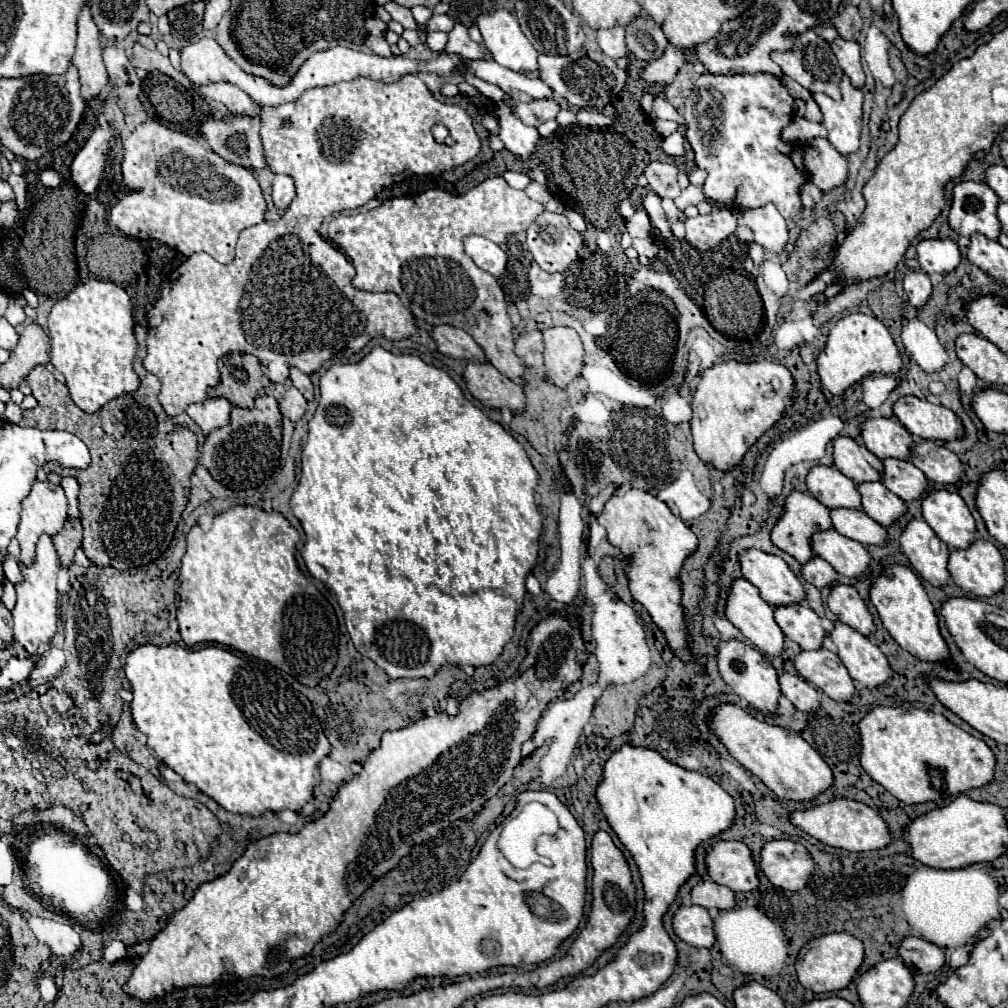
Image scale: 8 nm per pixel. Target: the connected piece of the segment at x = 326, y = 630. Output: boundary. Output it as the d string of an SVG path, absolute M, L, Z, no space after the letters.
M235 505L223 513L219 513L213 519L213 525L203 531L199 523L195 523L191 527L191 531L187 533L187 551L181 559L181 573L177 579L177 621L179 621L179 633L185 641L185 645L195 645L195 643L219 643L219 645L227 645L233 647L237 651L243 651L247 655L253 655L261 661L267 661L283 671L287 671L289 675L293 675L295 679L299 679L303 685L307 687L315 687L325 675L329 675L335 667L337 661L337 643L339 643L339 625L337 625L337 617L335 611L331 607L331 603L317 591L317 587L299 571L297 561L293 565L293 557L295 557L295 545L299 541L299 533L297 529L287 521L285 515L281 515L279 511L265 511L259 505Z

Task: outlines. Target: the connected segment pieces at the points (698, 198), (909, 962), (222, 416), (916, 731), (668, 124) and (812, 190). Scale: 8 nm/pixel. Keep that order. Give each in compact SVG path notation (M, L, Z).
M689 185L687 189L683 189L683 193L675 199L675 205L679 211L683 211L689 205L699 205L701 201L705 201L705 193L703 193L703 185Z
M905 937L899 947L899 957L909 969L919 973L935 973L945 963L943 951L921 937Z
M209 397L209 399L205 399L205 403L189 405L187 413L203 429L203 433L207 435L215 427L223 427L225 423L229 423L231 407L233 405L225 397L217 397L217 399Z
M875 707L859 721L861 753L859 763L871 779L883 785L893 797L903 803L927 803L927 801L947 801L951 795L965 793L975 787L983 787L993 779L995 757L985 741L965 733L963 729L949 723L943 715L917 709L917 707Z
M655 121L655 129L657 129L659 135L669 137L669 135L673 135L675 131L679 131L679 125L677 125L675 121Z
M805 181L801 185L801 201L803 201L805 207L813 207L815 203L819 203L821 201L821 195L823 195L821 189L813 181Z

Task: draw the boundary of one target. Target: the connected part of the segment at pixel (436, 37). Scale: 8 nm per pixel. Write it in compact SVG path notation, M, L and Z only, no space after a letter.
M425 27L425 37L427 37L429 49L433 49L433 51L443 51L447 41L449 41L449 33L445 33L445 31L429 31L427 27Z

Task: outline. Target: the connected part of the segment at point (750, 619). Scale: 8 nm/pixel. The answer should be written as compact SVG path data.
M733 579L731 587L729 587L727 605L725 605L725 615L743 633L743 637L749 639L749 643L753 643L759 651L769 653L769 655L779 655L783 651L785 635L773 619L773 607L759 597L757 587L753 587L747 579Z

